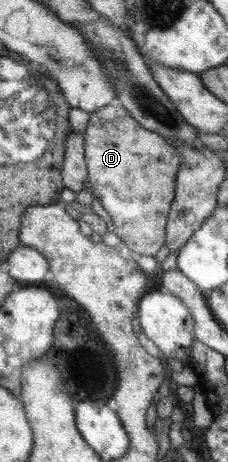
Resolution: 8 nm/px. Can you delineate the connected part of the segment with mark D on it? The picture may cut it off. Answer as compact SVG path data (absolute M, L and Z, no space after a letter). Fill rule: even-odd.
M112 103L90 113L83 132L83 155L89 192L97 198L111 218L113 233L123 242L132 255L160 257L165 244L165 227L173 200L175 175L181 162L179 153L161 135L139 126L119 103Z

